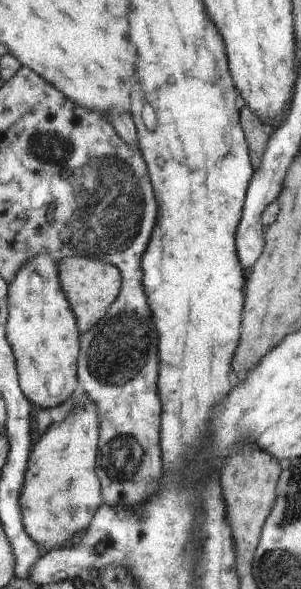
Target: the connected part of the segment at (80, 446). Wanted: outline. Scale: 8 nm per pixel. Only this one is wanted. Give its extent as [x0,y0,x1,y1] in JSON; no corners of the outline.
[21,395,102,553]

